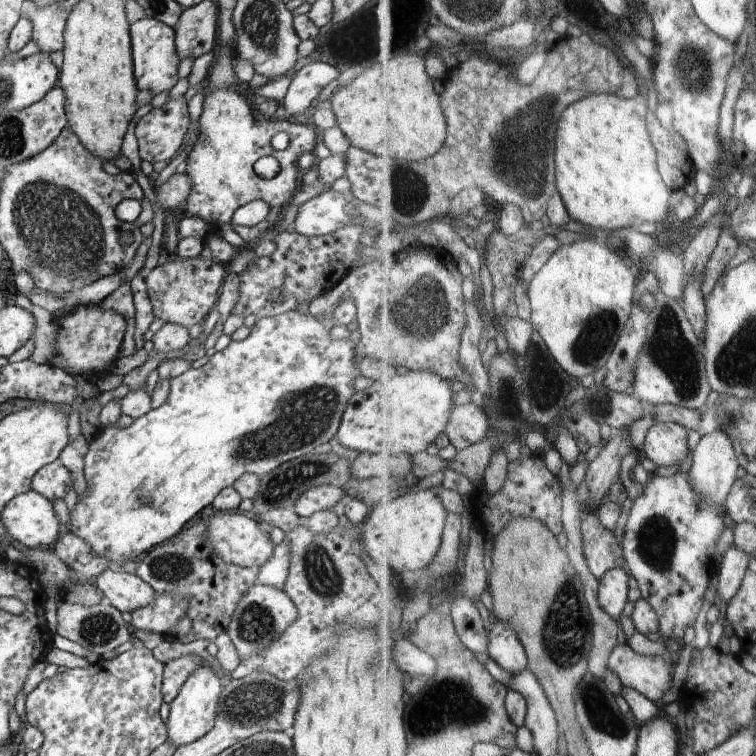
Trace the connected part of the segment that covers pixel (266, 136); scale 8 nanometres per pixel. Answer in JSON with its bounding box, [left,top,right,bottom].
[185,88,320,243]

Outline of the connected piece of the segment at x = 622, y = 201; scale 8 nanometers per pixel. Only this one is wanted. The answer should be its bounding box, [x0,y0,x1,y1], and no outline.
[558,92,673,229]

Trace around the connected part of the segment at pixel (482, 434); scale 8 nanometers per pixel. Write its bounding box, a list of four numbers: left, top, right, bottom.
[446,402,490,450]

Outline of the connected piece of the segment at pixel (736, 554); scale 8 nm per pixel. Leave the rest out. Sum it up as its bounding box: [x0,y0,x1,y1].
[718,544,752,603]

